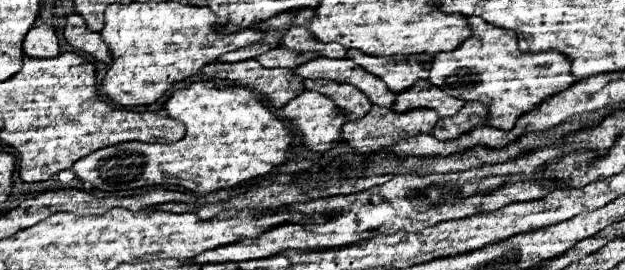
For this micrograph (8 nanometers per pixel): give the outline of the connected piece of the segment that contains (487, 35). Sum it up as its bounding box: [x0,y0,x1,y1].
[430,16,578,130]

